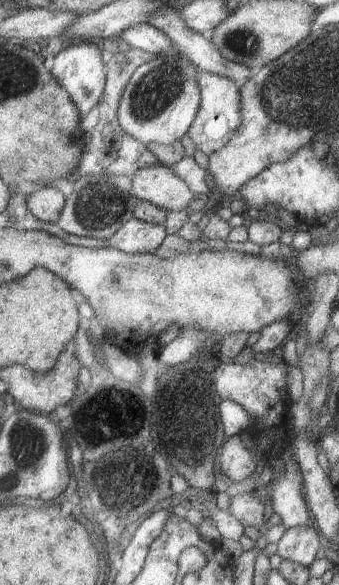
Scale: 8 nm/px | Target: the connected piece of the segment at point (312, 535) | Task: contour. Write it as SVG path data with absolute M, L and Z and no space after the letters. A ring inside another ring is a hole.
M310 526L290 527L277 542L277 555L302 567L309 567L316 557L320 537Z

